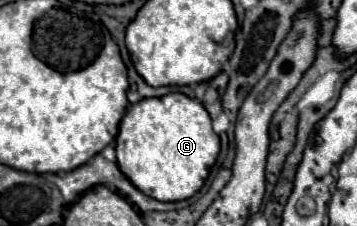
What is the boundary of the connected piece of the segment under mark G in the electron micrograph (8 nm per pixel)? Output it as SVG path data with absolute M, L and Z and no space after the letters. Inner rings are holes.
M182 93L142 99L128 107L116 137L120 171L148 197L182 201L192 197L206 181L220 153L220 139L212 129L204 105Z

